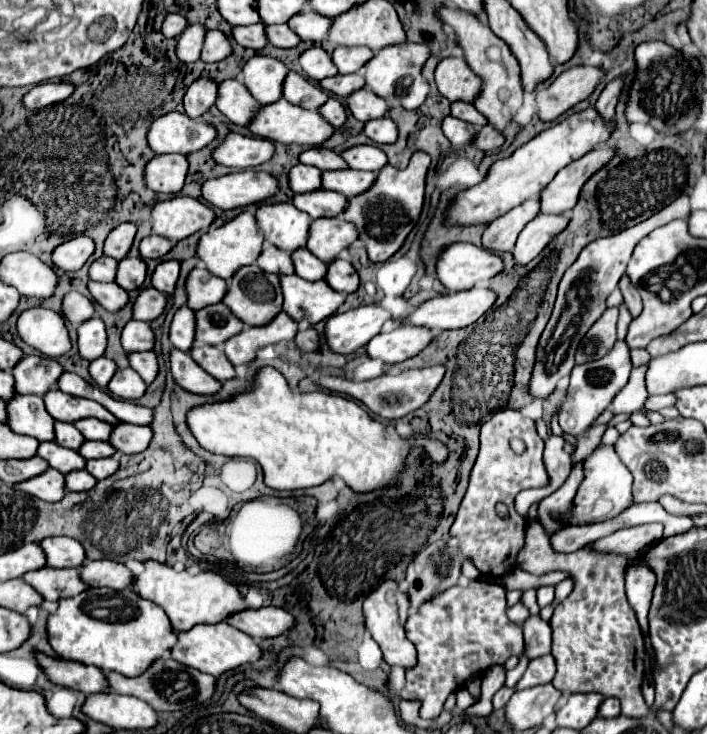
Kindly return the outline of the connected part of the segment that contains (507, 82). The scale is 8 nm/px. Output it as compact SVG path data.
M450 5L436 7L436 15L442 25L452 27L458 45L464 51L464 57L470 65L470 69L480 75L482 79L482 91L474 99L474 107L488 119L490 125L496 127L496 131L504 131L508 123L514 121L518 109L522 107L522 79L520 79L520 63L516 57L512 57L512 51L508 45L492 33L488 23L484 23L474 13L460 11Z

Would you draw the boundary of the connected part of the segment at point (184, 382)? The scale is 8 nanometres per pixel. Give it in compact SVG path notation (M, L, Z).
M180 349L170 351L170 371L172 371L174 381L190 393L212 395L220 389L220 381L208 375L204 369L200 369L194 363L194 359Z

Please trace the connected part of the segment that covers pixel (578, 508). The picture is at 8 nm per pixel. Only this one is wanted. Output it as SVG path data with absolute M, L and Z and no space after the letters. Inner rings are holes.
M598 447L586 461L584 461L584 481L578 487L574 497L574 509L568 519L570 525L588 525L616 517L620 511L628 509L634 503L632 497L632 473L628 467L618 459L614 447Z

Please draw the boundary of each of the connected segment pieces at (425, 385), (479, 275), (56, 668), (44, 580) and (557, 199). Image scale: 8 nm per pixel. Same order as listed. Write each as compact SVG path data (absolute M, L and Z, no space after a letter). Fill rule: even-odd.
M436 365L436 367L428 367L428 369L402 371L398 375L380 375L376 379L360 381L360 383L352 383L352 381L346 381L342 377L320 375L320 377L314 379L314 383L318 387L322 387L322 389L332 391L332 393L342 393L342 395L348 395L352 399L362 401L372 413L376 413L376 415L380 415L384 419L398 419L398 417L404 417L404 415L412 413L420 405L424 405L424 401L432 395L432 391L442 381L442 377L444 377L444 367Z
M472 243L446 245L436 259L436 275L448 291L464 291L502 271L502 259Z
M42 651L34 653L42 671L48 675L48 679L56 685L64 685L82 693L100 693L100 691L110 691L108 683L104 679L104 673L98 667L84 665L72 659L62 659L62 657L52 657Z
M42 567L36 571L28 571L22 577L28 585L32 585L44 599L58 601L62 595L72 597L86 589L86 585L80 579L78 569L52 569Z
M612 149L590 151L564 167L546 187L540 191L540 213L568 215L578 201L580 187L588 181L588 175L598 171L614 155Z

